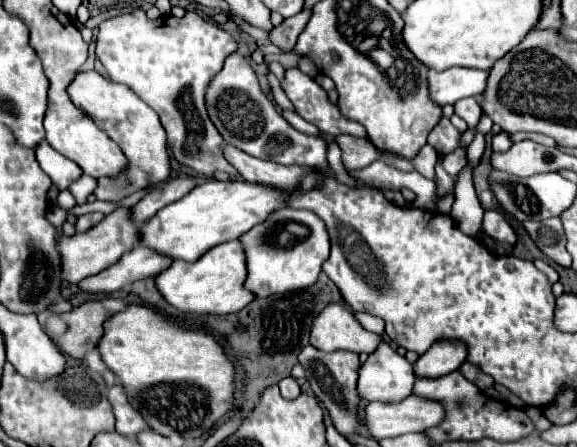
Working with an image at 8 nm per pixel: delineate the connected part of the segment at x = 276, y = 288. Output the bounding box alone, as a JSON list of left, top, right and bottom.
[239,207,329,297]

